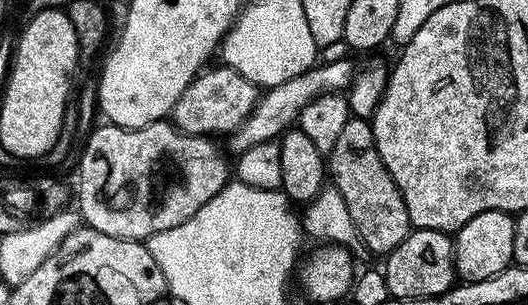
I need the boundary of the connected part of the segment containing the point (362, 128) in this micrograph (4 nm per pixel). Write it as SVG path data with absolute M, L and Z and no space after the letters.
M351 115L344 132L336 139L336 147L328 155L328 177L347 203L350 225L358 237L374 253L391 253L412 232L408 207L398 185L392 179L380 151L376 149L374 126L365 117Z

